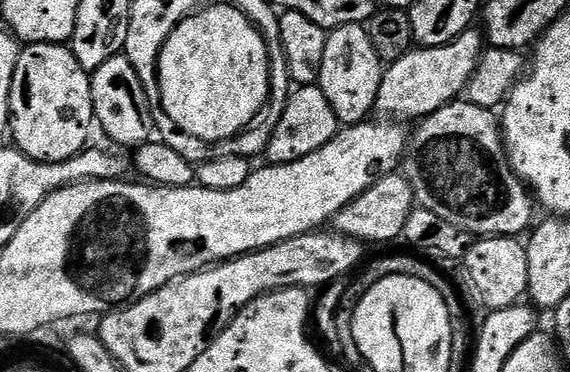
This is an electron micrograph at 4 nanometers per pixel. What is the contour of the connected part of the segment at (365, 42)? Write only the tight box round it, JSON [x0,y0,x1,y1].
[318,26,385,126]

